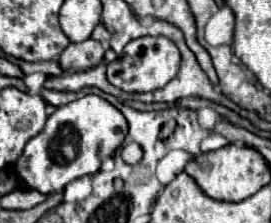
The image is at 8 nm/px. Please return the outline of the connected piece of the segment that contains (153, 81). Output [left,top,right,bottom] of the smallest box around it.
[107,36,181,92]

